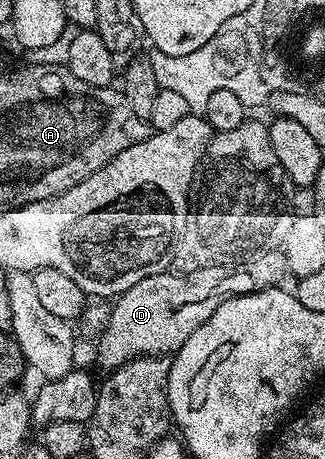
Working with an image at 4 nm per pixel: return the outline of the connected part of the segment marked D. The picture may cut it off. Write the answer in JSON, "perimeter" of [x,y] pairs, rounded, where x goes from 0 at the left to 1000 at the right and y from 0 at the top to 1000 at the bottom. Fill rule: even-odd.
{"perimeter":[[[874,540],[791,551],[760,573],[625,582],[563,597],[511,590],[452,599],[452,608],[428,608],[415,625],[391,625],[391,634],[345,658],[348,675],[311,725],[298,769],[332,800],[385,795],[415,778],[529,773],[588,739],[600,719],[649,695],[649,686],[662,686],[674,660],[735,643],[849,630],[874,614],[865,610],[889,601]]]}

